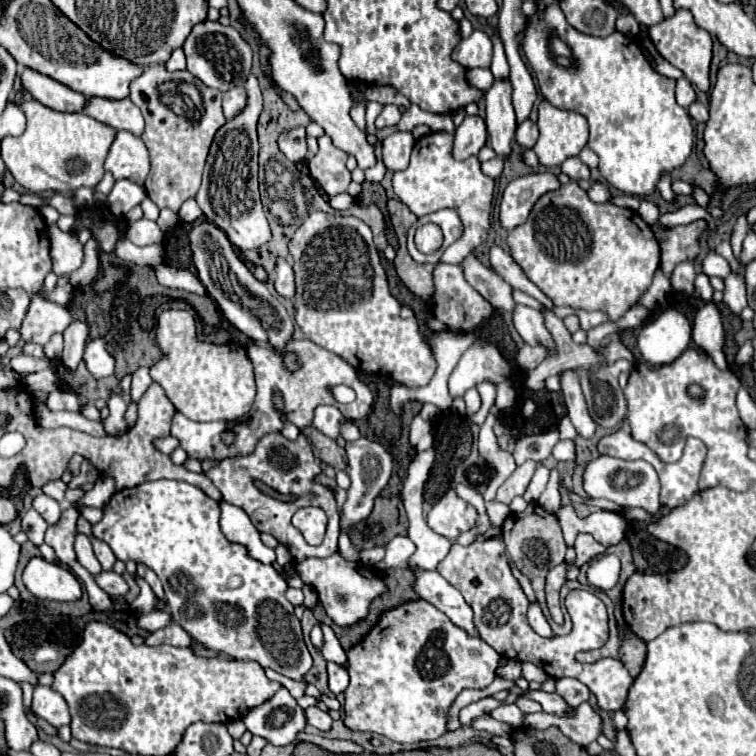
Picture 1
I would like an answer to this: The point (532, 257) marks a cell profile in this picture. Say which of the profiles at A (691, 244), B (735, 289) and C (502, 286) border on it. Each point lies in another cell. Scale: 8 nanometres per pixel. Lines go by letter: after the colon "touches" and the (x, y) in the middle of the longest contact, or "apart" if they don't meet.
A: touches (658, 244)
B: apart
C: apart

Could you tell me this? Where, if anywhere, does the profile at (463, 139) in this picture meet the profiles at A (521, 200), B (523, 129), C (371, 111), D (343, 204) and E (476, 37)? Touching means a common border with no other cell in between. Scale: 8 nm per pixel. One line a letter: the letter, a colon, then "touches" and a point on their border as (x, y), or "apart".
A: apart
B: apart
C: apart
D: apart
E: apart

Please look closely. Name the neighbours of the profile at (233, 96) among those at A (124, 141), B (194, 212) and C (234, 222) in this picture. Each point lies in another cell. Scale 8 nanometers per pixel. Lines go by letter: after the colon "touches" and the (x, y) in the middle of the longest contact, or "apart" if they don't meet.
A: apart
B: apart
C: touches (245, 106)

